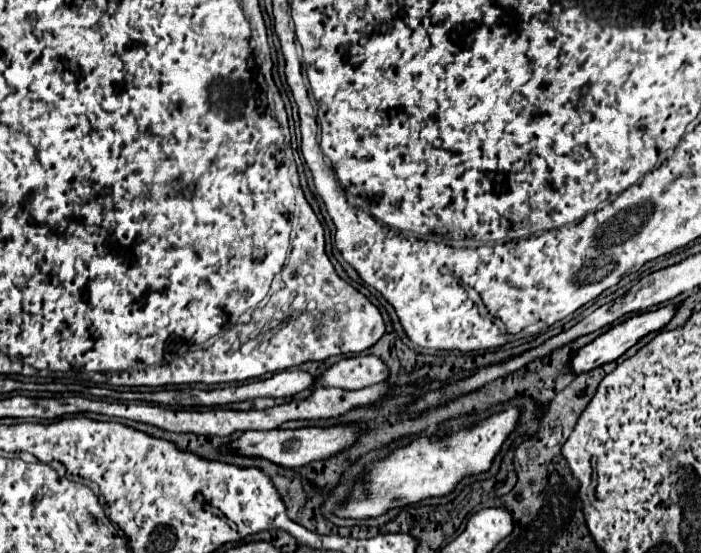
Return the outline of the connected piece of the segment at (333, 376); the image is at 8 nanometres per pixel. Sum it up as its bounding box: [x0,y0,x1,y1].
[316,354,390,390]

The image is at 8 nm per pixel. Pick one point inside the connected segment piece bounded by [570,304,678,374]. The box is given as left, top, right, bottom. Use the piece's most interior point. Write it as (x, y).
(613, 343)

